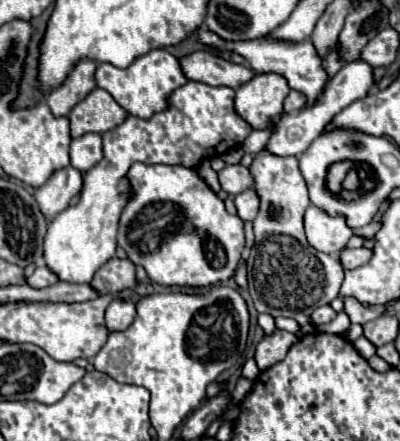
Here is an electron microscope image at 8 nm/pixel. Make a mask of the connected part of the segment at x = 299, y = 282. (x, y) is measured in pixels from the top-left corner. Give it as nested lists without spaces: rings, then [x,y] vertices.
[[[262,150],[256,154],[250,172],[260,196],[260,212],[254,220],[256,244],[248,258],[248,290],[258,312],[270,314],[272,318],[288,316],[298,320],[300,310],[308,304],[312,308],[324,306],[338,296],[344,270],[336,256],[318,252],[306,240],[302,216],[310,206],[310,198],[296,156],[276,158]]]

